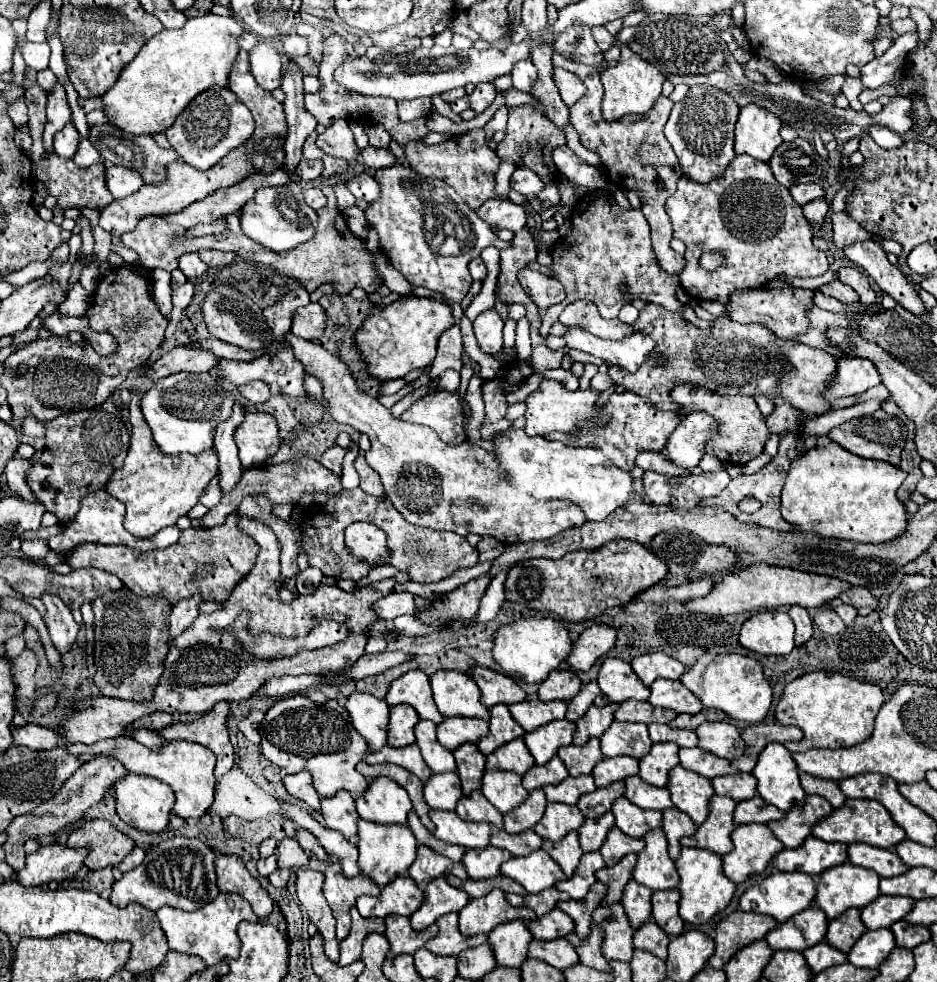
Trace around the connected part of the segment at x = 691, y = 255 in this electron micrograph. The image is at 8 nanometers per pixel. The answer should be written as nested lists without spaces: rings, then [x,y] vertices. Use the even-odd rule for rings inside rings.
[[[736,156],[726,172],[712,180],[710,184],[696,186],[696,182],[688,182],[688,178],[678,180],[676,192],[666,200],[666,212],[672,220],[674,238],[686,244],[684,252],[684,268],[680,272],[680,286],[686,290],[690,298],[696,300],[716,300],[724,306],[730,304],[730,296],[742,290],[760,290],[768,288],[768,284],[780,276],[784,278],[810,278],[822,276],[828,270],[828,258],[824,252],[812,246],[812,226],[802,218],[802,208],[790,196],[790,190],[776,182],[770,166],[766,162],[758,162],[752,156]],[[722,250],[726,256],[726,264],[714,272],[700,268],[700,256],[704,252]]]

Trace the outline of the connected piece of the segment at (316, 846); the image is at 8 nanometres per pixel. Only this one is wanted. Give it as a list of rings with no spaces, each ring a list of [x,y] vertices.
[[[300,830],[300,832],[296,832],[296,840],[302,844],[302,848],[310,848],[316,856],[318,856],[318,860],[330,860],[330,856],[328,856],[328,852],[320,846],[320,842],[318,842],[318,838],[314,836],[314,834],[310,834],[308,830]]]

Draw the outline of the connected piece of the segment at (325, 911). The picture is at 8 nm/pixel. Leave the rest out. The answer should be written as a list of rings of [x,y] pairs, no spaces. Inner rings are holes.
[[[298,870],[296,872],[298,900],[304,906],[304,910],[308,912],[310,920],[320,930],[320,934],[324,938],[326,956],[332,962],[338,962],[338,940],[334,936],[334,916],[322,894],[322,882],[324,882],[322,872],[316,872],[316,870]]]

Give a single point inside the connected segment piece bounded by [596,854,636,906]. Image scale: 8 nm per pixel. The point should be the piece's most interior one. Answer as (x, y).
(615, 877)

